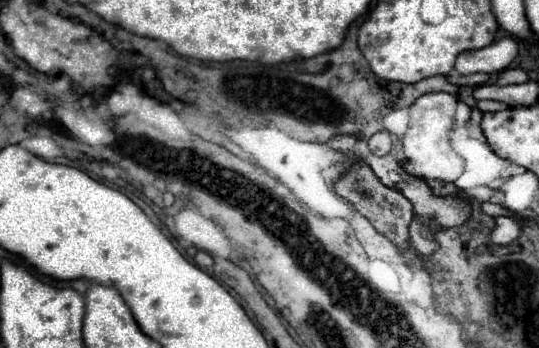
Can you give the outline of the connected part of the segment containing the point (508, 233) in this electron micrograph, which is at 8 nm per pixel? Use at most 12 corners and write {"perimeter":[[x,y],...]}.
{"perimeter":[[497,217],[491,239],[507,245],[521,227],[511,217]]}

